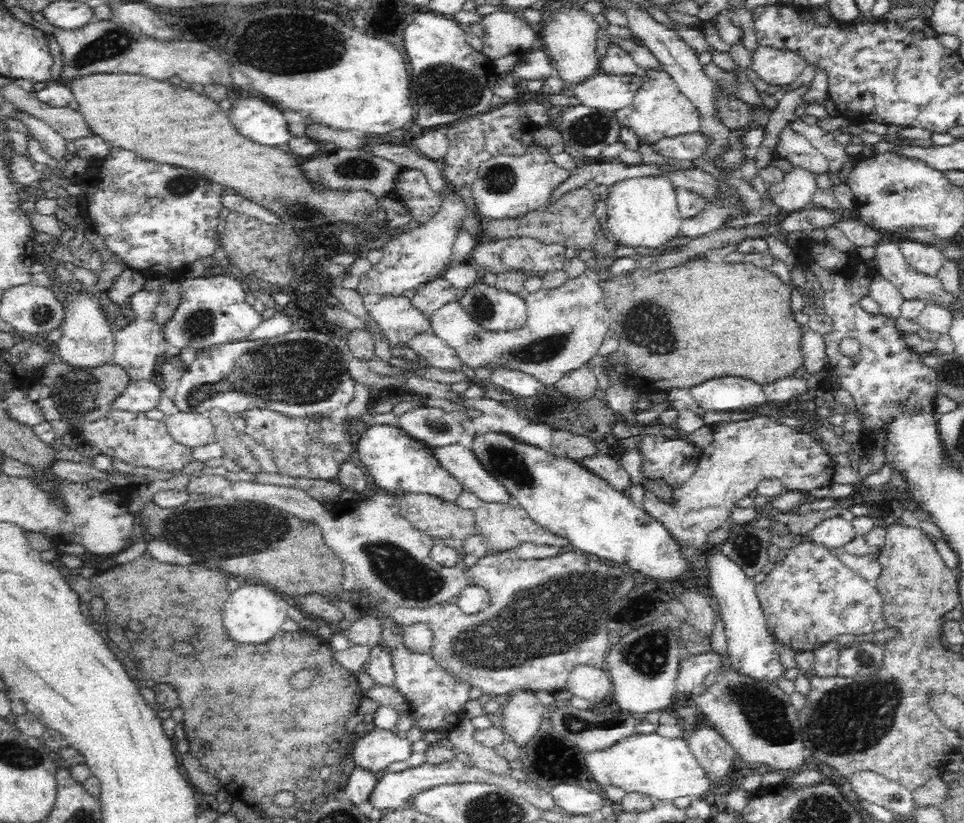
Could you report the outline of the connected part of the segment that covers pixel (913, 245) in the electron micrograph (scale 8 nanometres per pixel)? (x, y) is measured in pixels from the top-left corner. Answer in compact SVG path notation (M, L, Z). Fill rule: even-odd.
M898 240L898 243L901 254L915 272L920 272L930 277L938 276L938 270L941 270L946 262L946 258L942 256L942 252L939 249L908 240Z

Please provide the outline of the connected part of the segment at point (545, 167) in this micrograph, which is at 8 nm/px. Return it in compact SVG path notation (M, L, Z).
M528 143L523 150L525 150L526 154L524 155L512 155L512 153L502 153L493 157L490 157L488 160L485 160L477 170L476 178L473 180L473 183L470 186L470 191L472 197L474 198L474 203L478 208L478 215L481 217L482 220L499 220L499 219L514 219L527 213L532 213L540 208L544 208L548 204L548 198L551 196L552 190L554 190L559 184L562 184L569 176L571 171L565 170L562 166L559 166L554 162L554 158L552 158L552 154L546 150L546 146L542 146L539 143Z

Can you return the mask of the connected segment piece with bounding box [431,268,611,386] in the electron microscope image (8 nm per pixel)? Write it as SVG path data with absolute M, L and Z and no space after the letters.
M586 268L580 276L568 278L562 286L556 289L544 289L530 293L525 298L527 306L526 324L524 327L512 332L490 332L484 330L464 309L459 301L443 304L432 314L432 330L449 348L457 351L458 357L472 369L488 368L496 365L524 371L537 378L545 386L554 385L555 382L570 369L589 364L589 360L599 355L599 349L604 338L611 329L608 309L604 304L604 291L601 282L604 273L601 269Z

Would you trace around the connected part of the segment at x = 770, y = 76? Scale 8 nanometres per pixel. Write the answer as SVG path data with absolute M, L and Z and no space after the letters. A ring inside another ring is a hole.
M758 47L752 57L750 69L764 82L774 86L794 82L807 66L802 57L775 48Z

